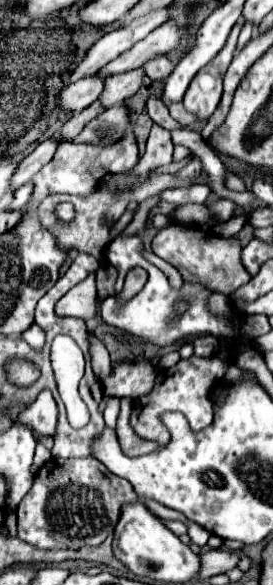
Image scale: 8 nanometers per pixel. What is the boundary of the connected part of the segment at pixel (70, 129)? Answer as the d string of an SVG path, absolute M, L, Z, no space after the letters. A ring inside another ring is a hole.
M95 101L95 103L93 103L91 107L87 107L85 111L73 115L73 117L61 127L61 131L59 131L61 143L63 143L63 141L73 141L73 139L79 135L79 131L87 125L87 121L91 121L91 117L97 117L97 113L101 113L101 111L103 111L101 103Z

